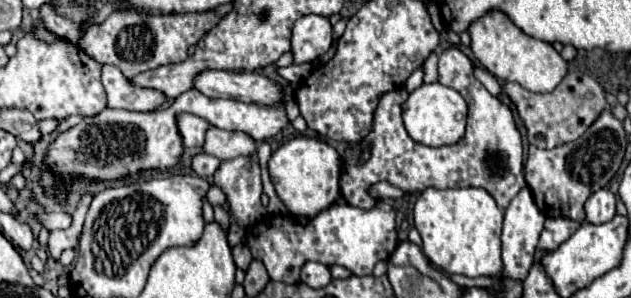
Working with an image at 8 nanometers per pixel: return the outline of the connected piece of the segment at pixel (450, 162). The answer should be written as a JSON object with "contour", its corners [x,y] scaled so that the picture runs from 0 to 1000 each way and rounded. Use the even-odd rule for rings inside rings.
{"contour":[[[708,161],[696,188],[696,262],[693,275],[724,302],[740,342],[740,436],[737,456],[715,490],[680,497],[661,483],[648,463],[637,406],[635,356],[648,312],[642,299],[628,299],[604,326],[594,383],[588,443],[563,490],[547,503],[540,530],[540,597],[537,638],[540,664],[553,691],[588,705],[594,664],[585,658],[585,631],[604,604],[635,631],[639,644],[670,644],[683,631],[769,631],[788,678],[794,705],[813,671],[823,631],[832,624],[829,597],[829,490],[826,450],[819,436],[813,376],[788,322],[778,322],[772,295],[756,275],[750,255],[746,201],[727,161]],[[585,490],[585,537],[572,537],[575,497]]]}

